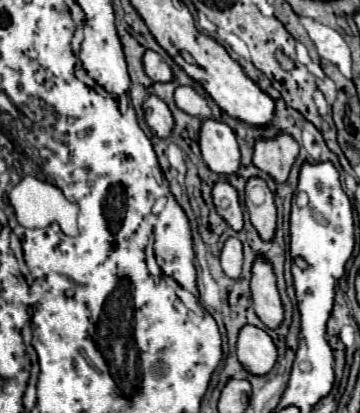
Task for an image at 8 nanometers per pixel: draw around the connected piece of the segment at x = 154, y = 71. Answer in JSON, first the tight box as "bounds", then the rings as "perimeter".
{"bounds":[144,50,172,82],"perimeter":[[[146,50],[146,54],[144,54],[144,70],[154,82],[170,82],[172,80],[170,66],[154,50]]]}

